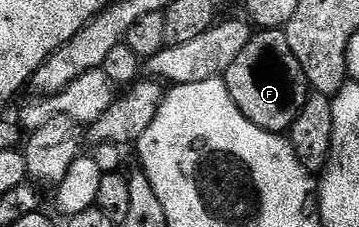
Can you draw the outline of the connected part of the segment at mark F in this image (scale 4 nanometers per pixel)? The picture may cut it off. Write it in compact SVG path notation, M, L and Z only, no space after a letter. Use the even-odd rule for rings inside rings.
M282 29L255 30L248 45L240 49L236 61L232 61L226 70L224 82L240 113L244 113L252 125L260 125L260 129L275 133L289 132L311 95L310 82L306 80L304 69L300 69L300 61L296 61L296 53L292 53L286 32Z

